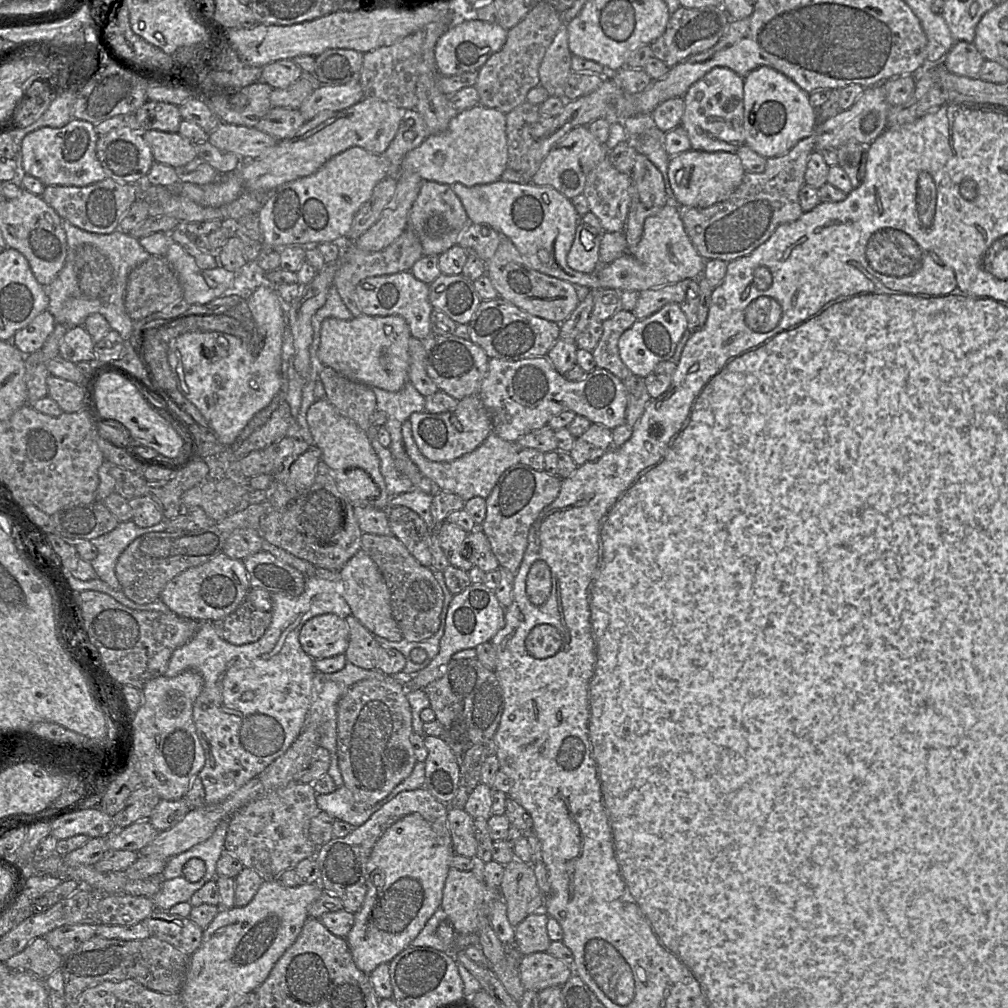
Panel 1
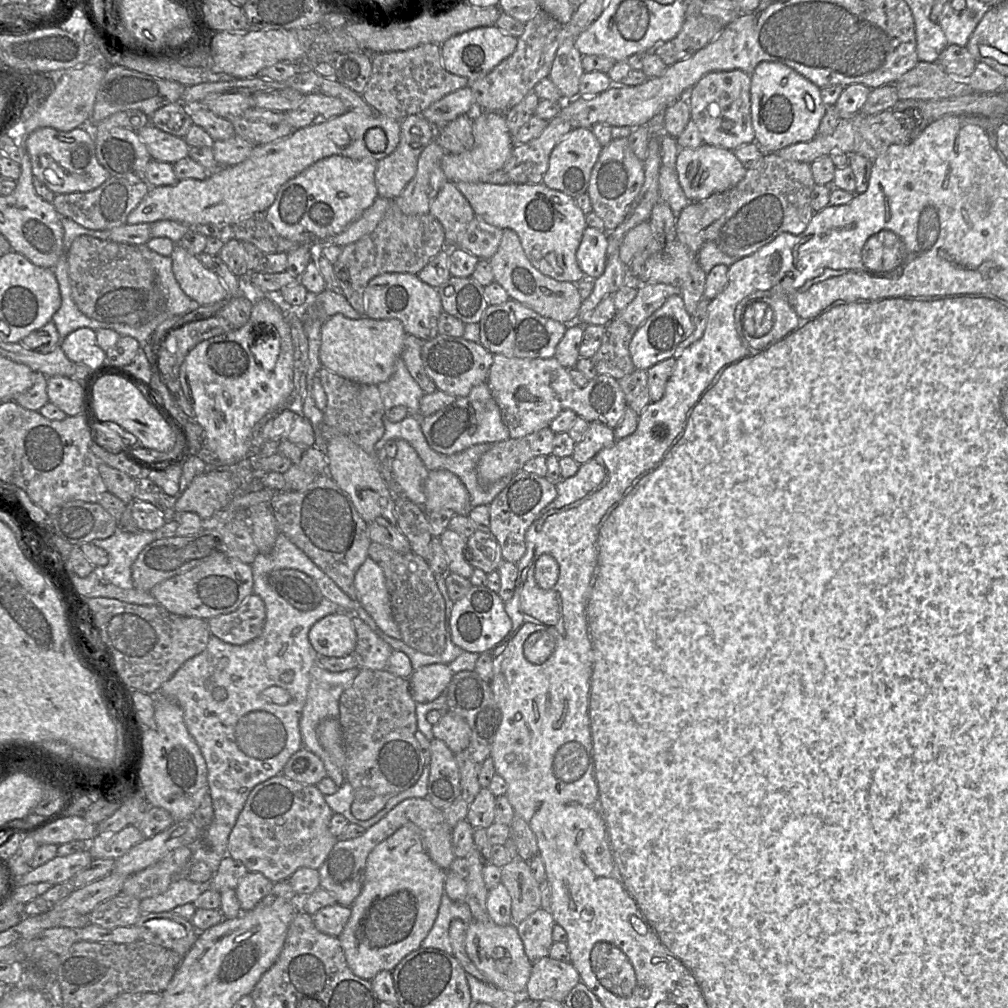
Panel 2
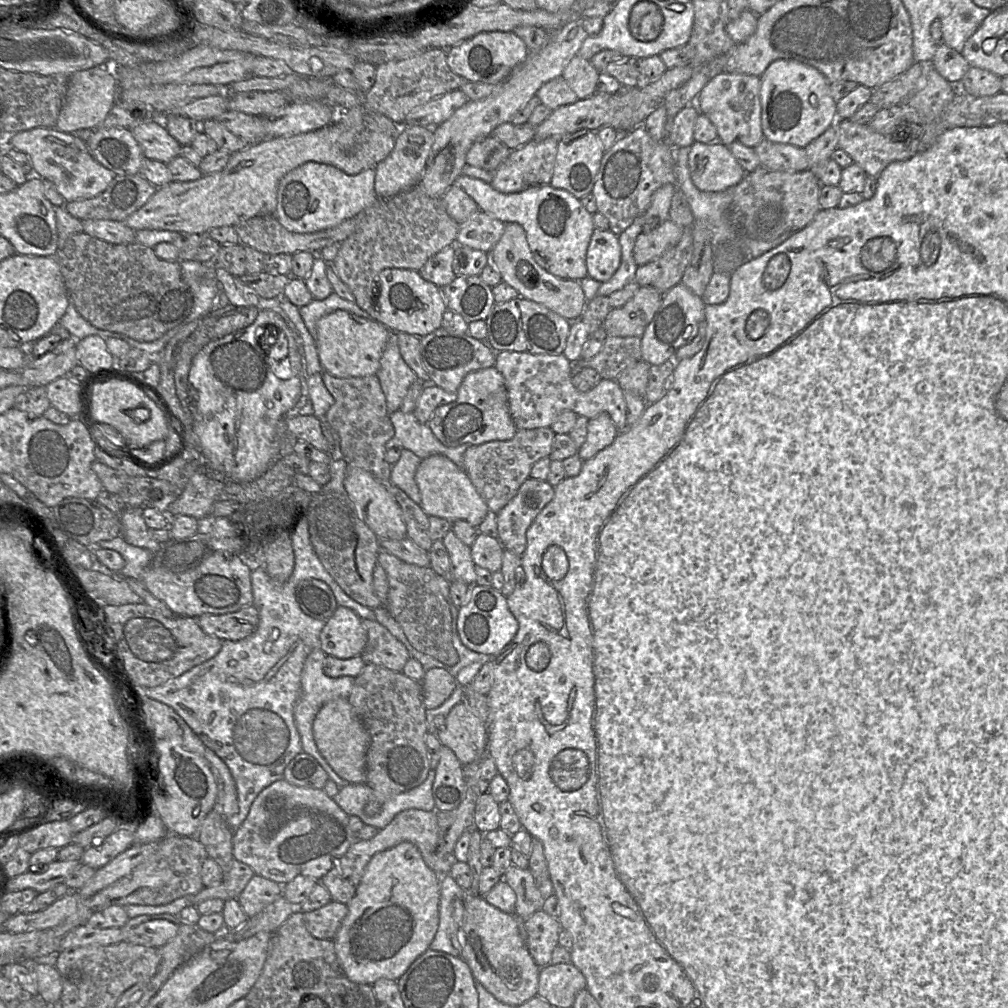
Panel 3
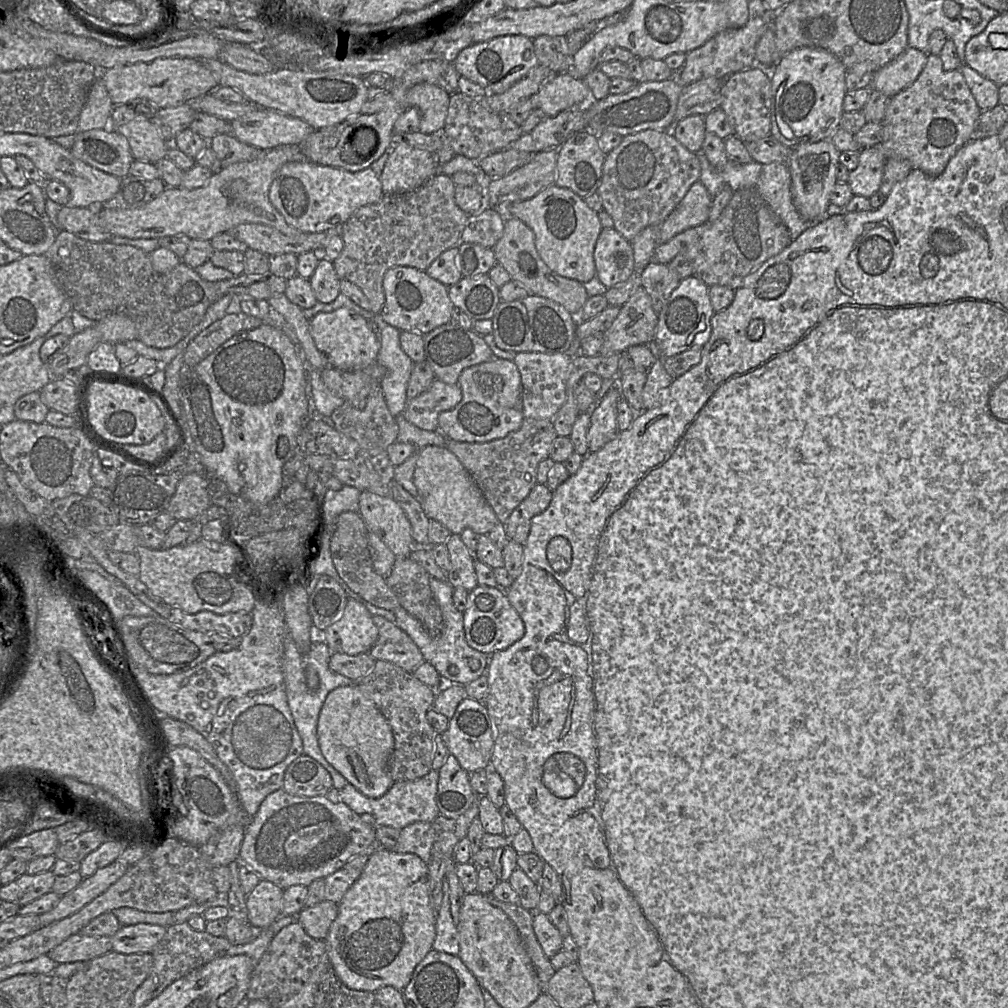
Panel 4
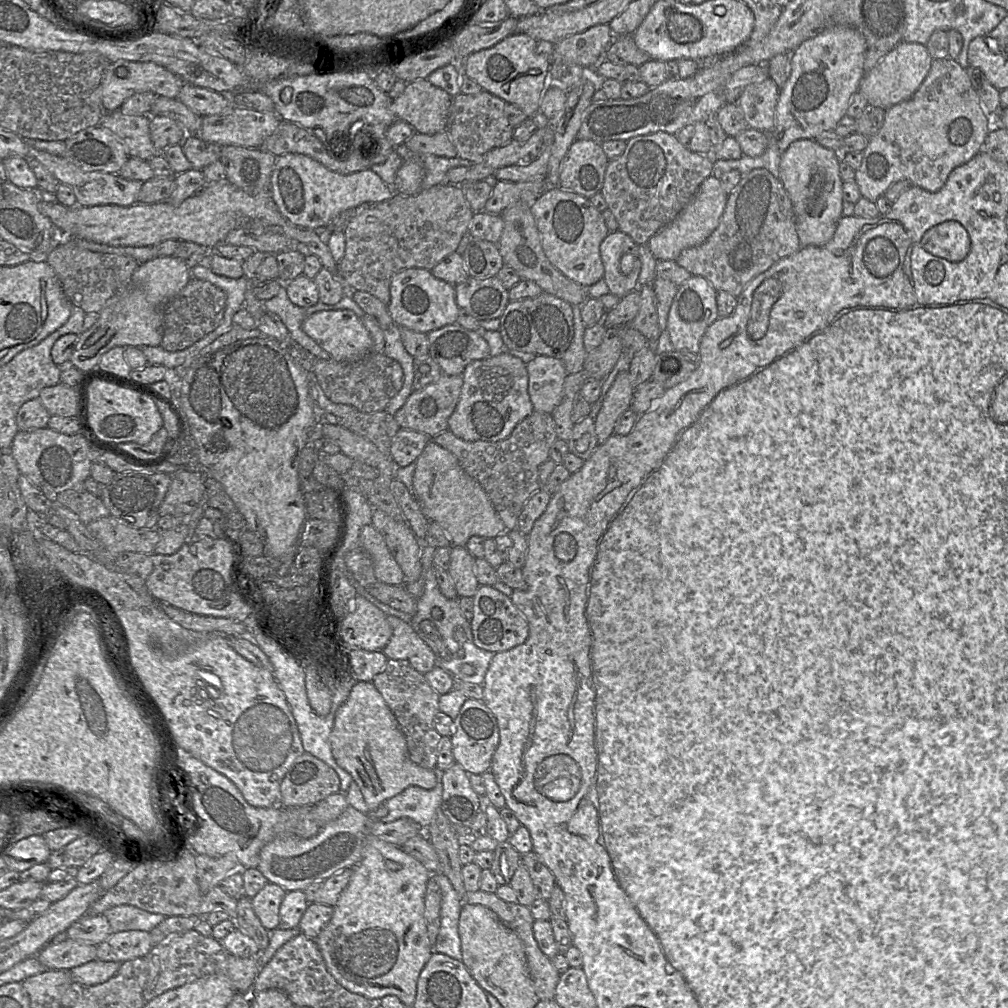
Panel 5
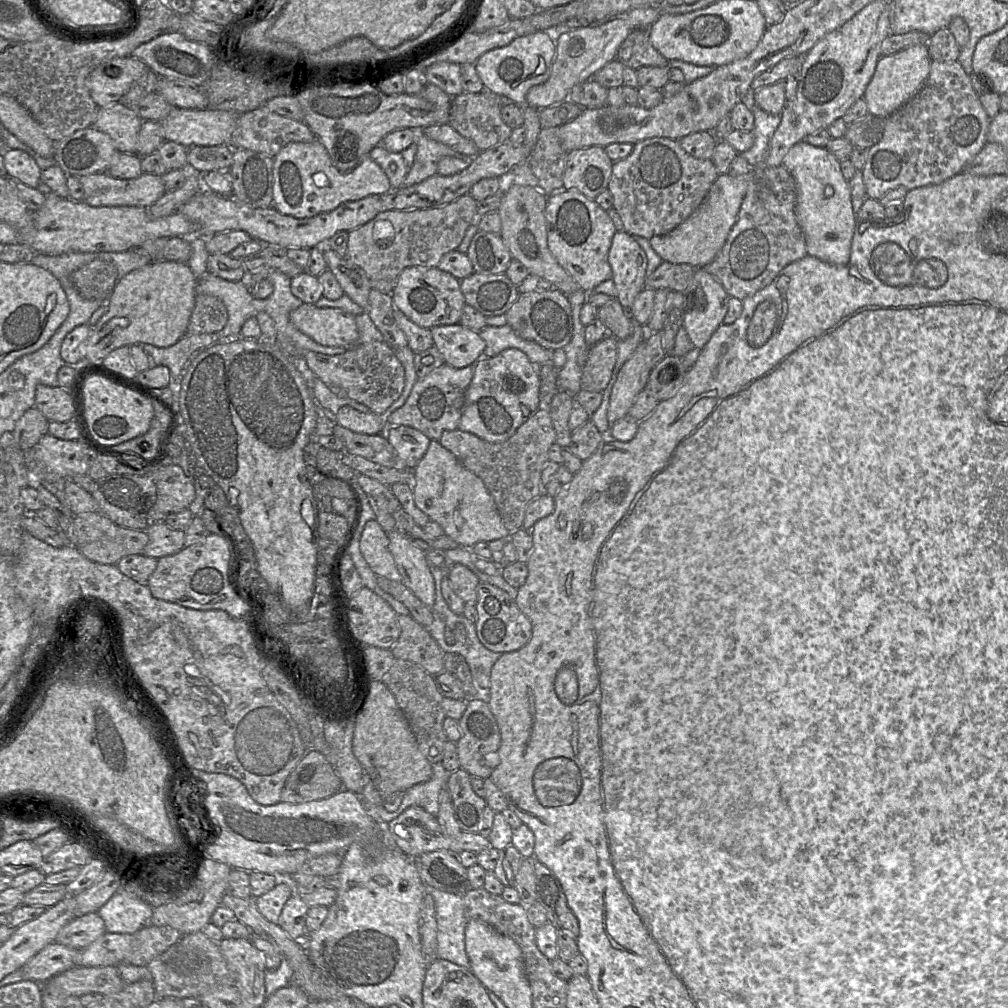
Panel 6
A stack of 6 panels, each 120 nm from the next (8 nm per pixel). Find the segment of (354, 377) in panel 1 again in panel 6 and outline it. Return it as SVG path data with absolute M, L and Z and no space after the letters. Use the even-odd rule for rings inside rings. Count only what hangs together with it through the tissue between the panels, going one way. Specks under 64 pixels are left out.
M303 303L289 313L290 322L303 334L318 344L328 347L354 348L359 337L355 315L338 308L318 308Z

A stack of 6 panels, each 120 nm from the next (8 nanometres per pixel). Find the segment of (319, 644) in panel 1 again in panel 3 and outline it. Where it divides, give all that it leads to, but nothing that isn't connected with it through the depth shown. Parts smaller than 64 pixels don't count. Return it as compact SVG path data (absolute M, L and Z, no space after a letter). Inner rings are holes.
M339 606L320 633L320 648L340 659L360 656L367 643L367 630L353 610Z

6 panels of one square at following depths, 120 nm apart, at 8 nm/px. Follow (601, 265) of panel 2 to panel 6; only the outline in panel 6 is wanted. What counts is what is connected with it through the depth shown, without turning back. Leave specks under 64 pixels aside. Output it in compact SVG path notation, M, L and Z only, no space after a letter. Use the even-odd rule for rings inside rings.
M617 231L612 239L608 253L608 262L612 269L612 280L617 289L616 299L625 310L630 311L635 298L644 289L647 269L647 256L645 251L625 231Z

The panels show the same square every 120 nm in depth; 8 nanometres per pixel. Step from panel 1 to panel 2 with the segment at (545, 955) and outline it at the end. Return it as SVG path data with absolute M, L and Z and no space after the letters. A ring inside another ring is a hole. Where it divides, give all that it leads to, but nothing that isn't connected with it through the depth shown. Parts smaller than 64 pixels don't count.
M546 956L533 963L525 996L537 1003L543 1000L563 1002L580 981L579 973L571 962Z

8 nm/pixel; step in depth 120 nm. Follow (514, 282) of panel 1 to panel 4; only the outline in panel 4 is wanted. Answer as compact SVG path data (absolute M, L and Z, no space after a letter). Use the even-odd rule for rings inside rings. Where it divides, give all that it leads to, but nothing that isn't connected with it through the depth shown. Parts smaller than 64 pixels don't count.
M506 217L502 237L493 251L496 263L506 269L511 280L523 284L533 295L556 302L574 316L580 314L589 298L584 285L577 280L558 275L543 262L535 247L534 233L522 220Z

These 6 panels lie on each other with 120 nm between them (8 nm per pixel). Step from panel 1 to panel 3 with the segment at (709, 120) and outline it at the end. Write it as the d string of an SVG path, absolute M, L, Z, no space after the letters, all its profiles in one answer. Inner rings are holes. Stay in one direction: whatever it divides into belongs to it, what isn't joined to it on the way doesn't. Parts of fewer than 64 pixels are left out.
M743 73L714 75L698 94L695 105L699 112L707 116L718 133L718 141L726 146L740 143L754 148L764 138L761 124L761 78Z

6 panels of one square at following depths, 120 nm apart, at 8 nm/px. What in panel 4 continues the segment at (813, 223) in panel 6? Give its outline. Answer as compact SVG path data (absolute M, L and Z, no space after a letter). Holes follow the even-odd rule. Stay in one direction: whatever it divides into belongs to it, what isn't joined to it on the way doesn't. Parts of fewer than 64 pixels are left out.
M830 139L803 143L792 148L788 168L791 176L793 202L799 214L810 223L827 216L827 208L831 204L830 196L837 183L840 153Z

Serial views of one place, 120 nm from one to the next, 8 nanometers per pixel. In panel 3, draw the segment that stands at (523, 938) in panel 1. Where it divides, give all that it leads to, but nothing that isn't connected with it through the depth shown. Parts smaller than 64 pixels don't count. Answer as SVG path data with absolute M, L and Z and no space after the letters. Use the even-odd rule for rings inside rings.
M538 910L524 920L527 948L539 967L551 962L552 952L559 945L559 933L562 929L559 919Z

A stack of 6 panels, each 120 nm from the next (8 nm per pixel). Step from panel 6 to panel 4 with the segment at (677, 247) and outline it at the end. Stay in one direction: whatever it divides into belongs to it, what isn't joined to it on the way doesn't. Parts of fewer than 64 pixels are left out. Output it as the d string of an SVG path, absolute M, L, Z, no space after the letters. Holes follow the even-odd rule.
M694 183L673 212L659 225L656 246L668 242L687 229L706 223L712 199L702 183Z

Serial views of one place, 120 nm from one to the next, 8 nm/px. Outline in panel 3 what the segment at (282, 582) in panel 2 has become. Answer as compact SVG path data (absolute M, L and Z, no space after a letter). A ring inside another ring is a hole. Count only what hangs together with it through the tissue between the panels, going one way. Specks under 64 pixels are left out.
M314 578L304 579L297 584L295 598L305 614L322 621L327 621L338 607L331 588Z

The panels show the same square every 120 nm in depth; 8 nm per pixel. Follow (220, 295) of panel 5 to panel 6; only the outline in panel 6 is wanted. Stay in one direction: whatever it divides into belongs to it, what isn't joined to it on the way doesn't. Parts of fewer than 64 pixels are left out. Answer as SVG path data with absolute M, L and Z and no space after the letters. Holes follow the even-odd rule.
M196 294L186 334L218 332L225 326L227 319L227 309L219 298Z

